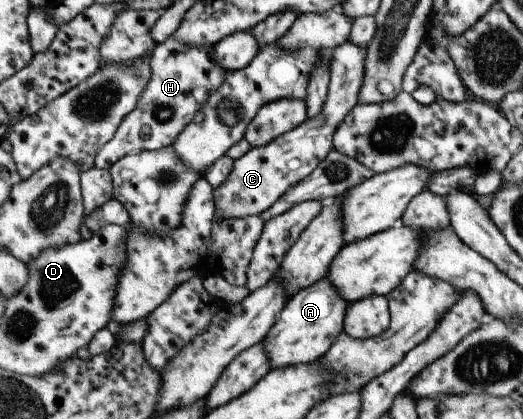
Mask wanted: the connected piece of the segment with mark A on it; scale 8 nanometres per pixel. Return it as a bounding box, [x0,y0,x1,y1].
[261,278,347,370]

